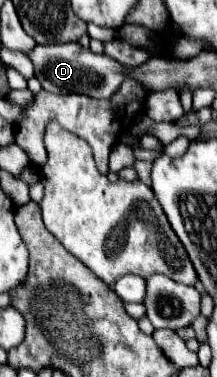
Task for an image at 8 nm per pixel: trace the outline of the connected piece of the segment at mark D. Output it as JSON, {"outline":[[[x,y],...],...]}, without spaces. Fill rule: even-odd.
{"outline":[[[56,43],[56,45],[36,45],[28,55],[36,67],[36,77],[42,87],[56,95],[80,93],[94,99],[112,99],[128,75],[128,69],[108,55],[96,55],[80,43]]]}

